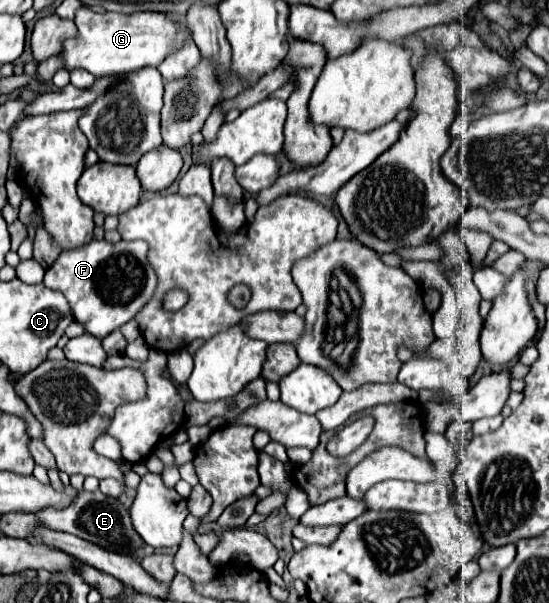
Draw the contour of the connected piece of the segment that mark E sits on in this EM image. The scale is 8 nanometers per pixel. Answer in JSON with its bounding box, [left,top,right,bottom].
[37,491,143,555]

